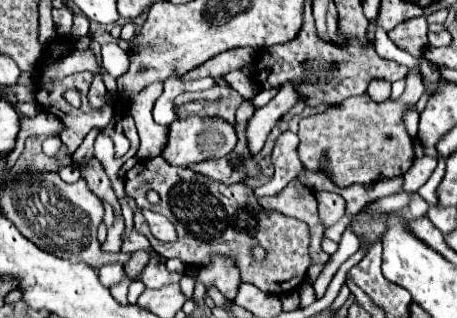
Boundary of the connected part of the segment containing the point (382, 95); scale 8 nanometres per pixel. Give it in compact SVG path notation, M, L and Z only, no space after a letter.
M373 80L367 87L367 93L373 101L380 103L390 97L391 94L391 83L385 80Z

